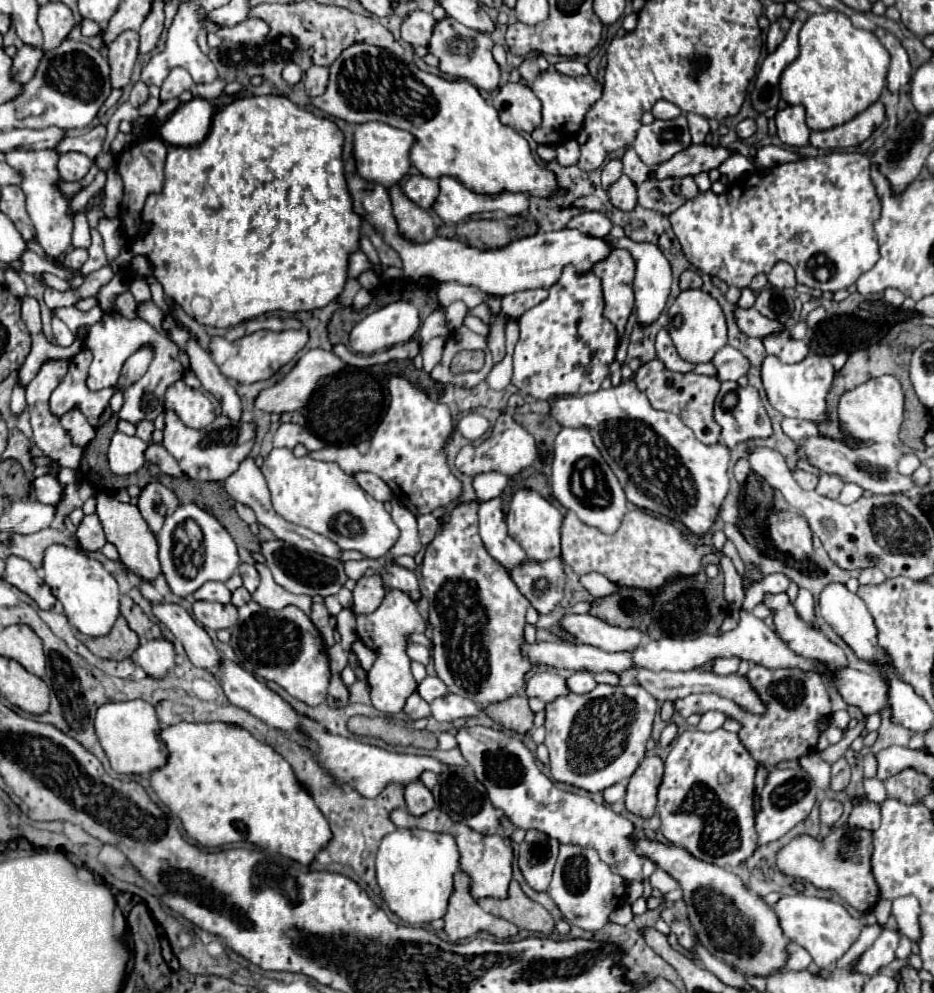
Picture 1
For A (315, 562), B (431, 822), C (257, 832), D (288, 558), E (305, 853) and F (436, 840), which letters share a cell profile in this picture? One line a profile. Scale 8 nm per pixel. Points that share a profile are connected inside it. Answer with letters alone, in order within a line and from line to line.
A D
B
C E
F

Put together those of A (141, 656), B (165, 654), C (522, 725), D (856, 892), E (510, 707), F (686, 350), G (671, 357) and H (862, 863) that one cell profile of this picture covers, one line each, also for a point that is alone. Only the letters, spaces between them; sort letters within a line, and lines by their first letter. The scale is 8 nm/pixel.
A B
C E
D H
F
G

